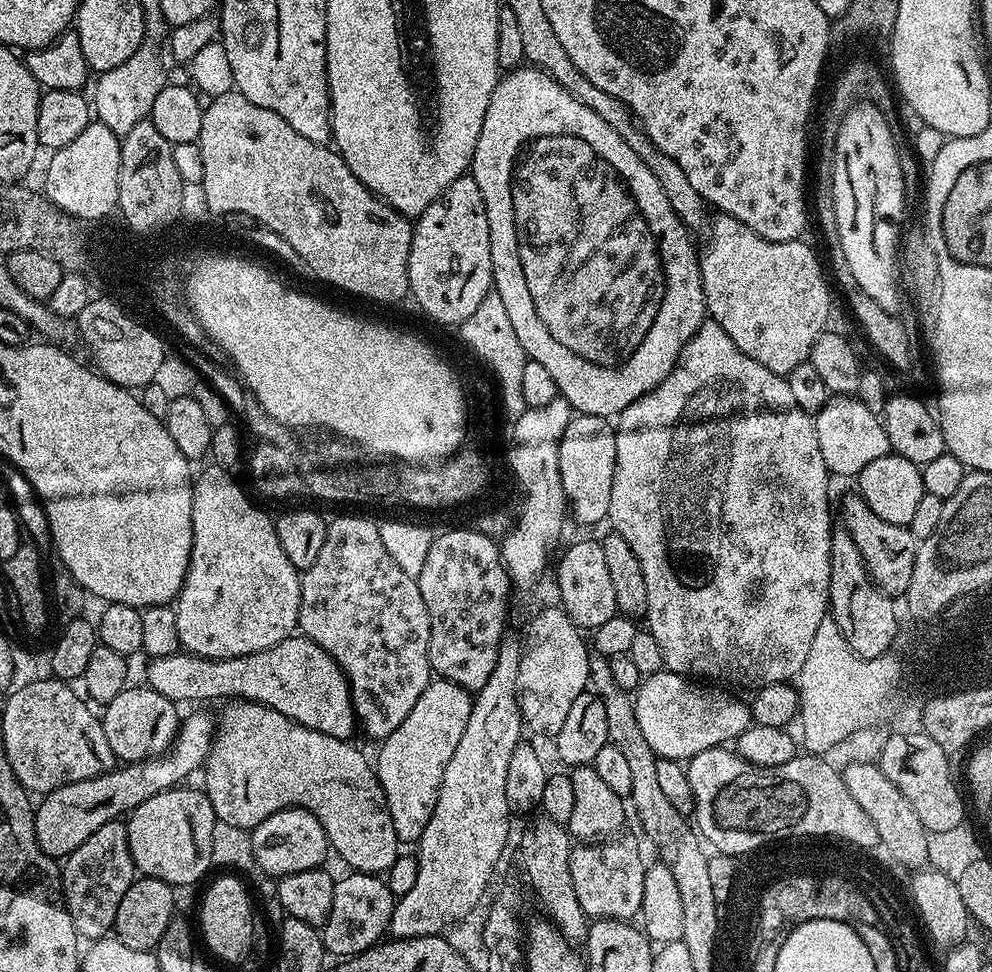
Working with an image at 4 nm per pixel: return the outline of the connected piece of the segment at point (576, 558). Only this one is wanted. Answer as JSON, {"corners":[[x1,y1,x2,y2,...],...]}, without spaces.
{"corners":[[599,539,580,540,565,550,556,568,556,588,560,591,559,607,581,630,594,630,617,615,614,586,606,567,604,546]]}

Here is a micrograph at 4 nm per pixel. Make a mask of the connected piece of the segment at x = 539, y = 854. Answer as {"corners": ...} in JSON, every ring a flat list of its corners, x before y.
{"corners":[[538,816,538,819,523,832,520,838,524,868,546,912,544,914,569,943,579,944,578,942,583,943,587,939,589,921,578,903,571,881,570,854,573,847,567,827,545,816]]}

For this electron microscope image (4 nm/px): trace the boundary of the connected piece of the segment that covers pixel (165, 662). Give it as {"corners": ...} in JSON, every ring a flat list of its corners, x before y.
{"corners":[[293,634,266,650,245,656,235,656,229,660,207,660,205,656,194,656,190,652,181,650,166,658,149,659,147,663,147,687,158,690,158,694,162,694,177,706,192,704,195,700,224,702,236,697,250,700,254,704,264,704,267,708,273,708,286,714,286,718,297,720,299,724,310,730,318,730,322,734,333,736,339,740,351,741,352,735,358,732,356,708,352,705,354,693,346,674,340,669,340,664,333,656,326,654,326,650,322,650,322,646,318,646,303,634]]}

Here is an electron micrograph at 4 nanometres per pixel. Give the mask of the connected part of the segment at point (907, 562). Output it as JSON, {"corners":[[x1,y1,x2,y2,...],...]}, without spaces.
{"corners":[[852,494,838,504,838,516,842,519,842,527,854,538,854,546,858,546,858,554,862,554,862,562,870,574,870,578,880,591,886,595,899,598,907,593,914,574,916,549,918,541,914,538,911,527,894,526,894,522,882,522,870,506,859,494]]}

